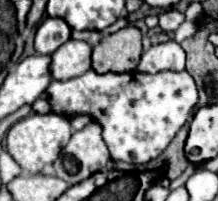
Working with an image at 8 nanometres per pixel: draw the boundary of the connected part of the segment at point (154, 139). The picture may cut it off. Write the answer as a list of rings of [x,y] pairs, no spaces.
[[[88,70],[86,74],[64,82],[52,80],[46,92],[52,112],[68,114],[70,118],[76,114],[90,114],[100,122],[112,160],[134,166],[158,158],[178,130],[190,120],[192,110],[198,104],[198,86],[186,70],[166,70],[158,74],[96,74],[94,70]]]

